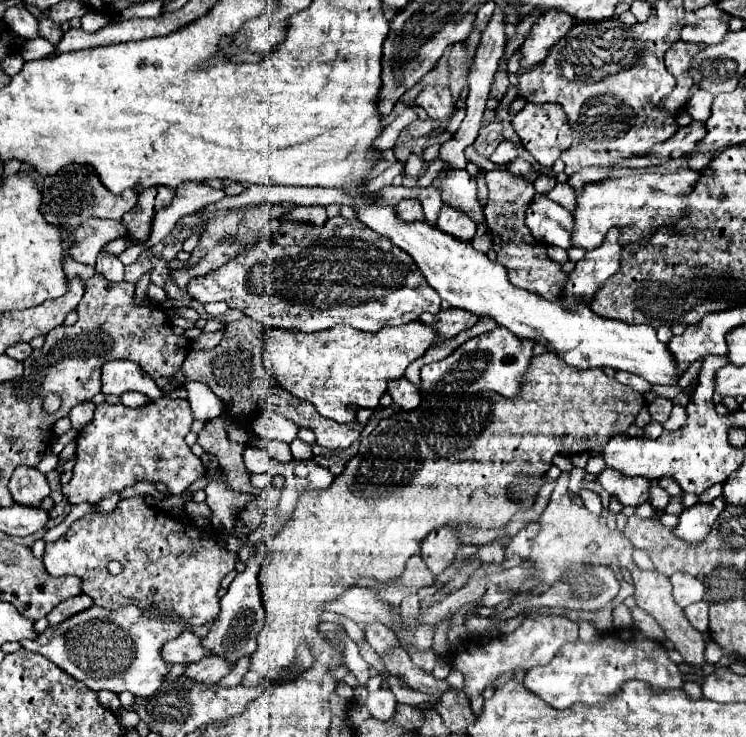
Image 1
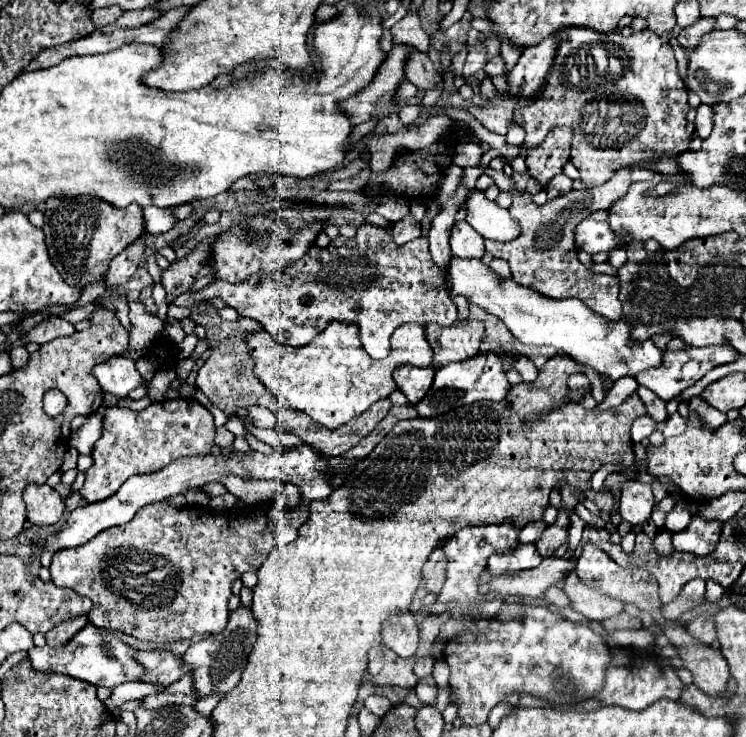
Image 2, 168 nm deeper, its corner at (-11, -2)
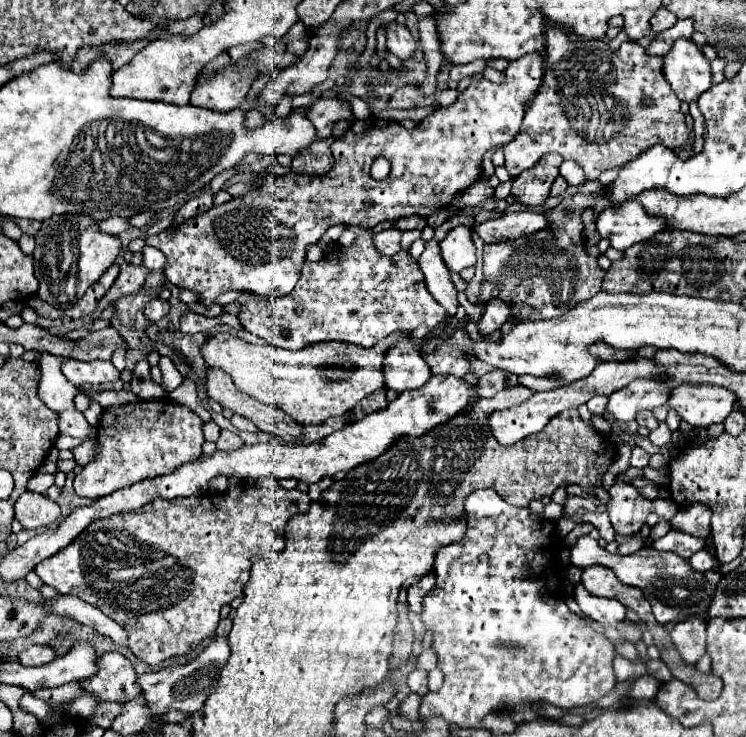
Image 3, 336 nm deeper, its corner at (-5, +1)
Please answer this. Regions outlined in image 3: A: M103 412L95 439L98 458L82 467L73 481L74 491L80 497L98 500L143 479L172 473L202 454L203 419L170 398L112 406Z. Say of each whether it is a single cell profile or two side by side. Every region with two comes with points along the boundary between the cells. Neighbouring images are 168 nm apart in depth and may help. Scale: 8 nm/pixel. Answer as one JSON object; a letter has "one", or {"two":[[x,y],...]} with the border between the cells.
{"A":"one"}

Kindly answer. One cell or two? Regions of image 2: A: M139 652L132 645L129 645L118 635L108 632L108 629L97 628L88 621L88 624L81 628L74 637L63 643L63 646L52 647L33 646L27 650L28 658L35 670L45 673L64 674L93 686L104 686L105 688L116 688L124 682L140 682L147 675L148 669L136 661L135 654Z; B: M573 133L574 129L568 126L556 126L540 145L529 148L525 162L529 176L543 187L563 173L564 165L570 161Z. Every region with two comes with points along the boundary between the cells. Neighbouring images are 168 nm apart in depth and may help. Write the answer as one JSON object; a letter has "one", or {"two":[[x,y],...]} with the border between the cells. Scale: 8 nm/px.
{"A":"one","B":"one"}

